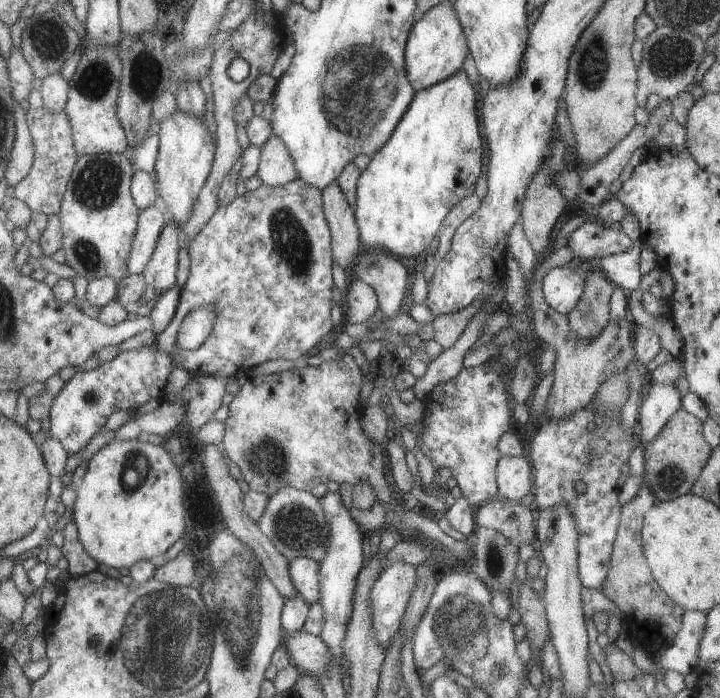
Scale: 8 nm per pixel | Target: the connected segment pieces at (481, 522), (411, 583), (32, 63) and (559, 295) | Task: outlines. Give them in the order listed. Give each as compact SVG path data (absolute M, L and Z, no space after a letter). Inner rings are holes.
M498 498L476 508L475 525L482 528L490 528L490 530L496 530L496 532L504 534L512 544L516 544L516 548L520 548L522 544L533 546L537 545L536 513L530 510L528 506L522 506L520 503Z
M396 562L394 566L390 566L388 570L384 570L380 574L376 584L372 586L370 594L370 608L372 608L372 628L376 634L378 644L382 646L382 650L386 652L390 646L392 636L396 636L398 630L403 624L403 618L406 614L408 602L414 592L418 580L418 568L416 565L404 564L404 562Z
M53 9L42 15L34 14L25 21L26 28L20 50L35 78L44 80L52 74L60 73L66 60L83 48L80 36Z
M564 265L550 270L550 272L544 276L544 279L542 280L542 292L546 302L548 302L548 305L555 312L562 315L568 315L576 308L576 304L580 302L580 298L584 296L584 284L586 284L584 272L566 268L566 265Z

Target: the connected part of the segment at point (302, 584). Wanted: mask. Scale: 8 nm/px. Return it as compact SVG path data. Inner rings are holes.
M309 557L294 558L290 561L290 576L296 591L308 602L320 600L320 564Z

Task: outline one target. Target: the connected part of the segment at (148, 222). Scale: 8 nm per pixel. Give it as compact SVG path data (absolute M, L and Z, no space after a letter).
M159 203L149 205L139 212L139 222L132 250L128 256L128 274L141 275L157 246L158 238L164 229L167 216Z

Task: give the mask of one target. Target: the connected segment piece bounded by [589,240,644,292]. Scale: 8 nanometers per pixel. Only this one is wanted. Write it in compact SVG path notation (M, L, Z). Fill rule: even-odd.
M634 240L634 246L621 254L614 254L603 258L594 258L589 266L604 272L605 276L616 286L634 292L642 280L640 271L640 250L642 240Z

